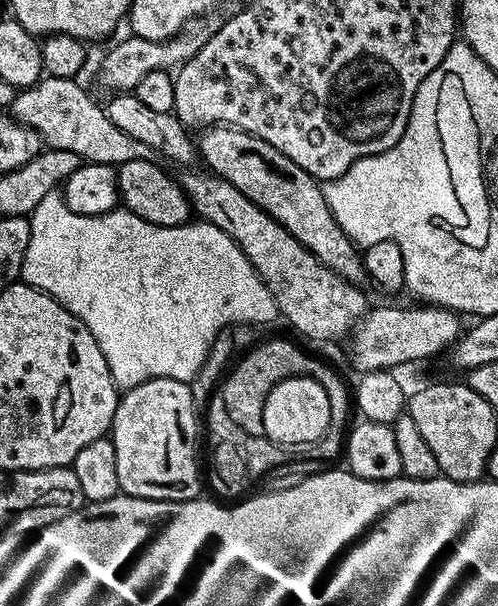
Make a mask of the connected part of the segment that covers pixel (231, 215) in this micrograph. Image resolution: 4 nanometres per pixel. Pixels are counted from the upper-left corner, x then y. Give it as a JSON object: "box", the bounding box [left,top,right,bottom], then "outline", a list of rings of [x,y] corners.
{"box":[178,170,369,340],"outline":[[[184,170],[178,176],[179,188],[187,196],[192,212],[202,222],[217,225],[217,229],[229,233],[231,240],[255,266],[255,272],[267,283],[267,288],[273,293],[279,307],[280,316],[284,320],[287,318],[301,334],[308,335],[311,339],[346,340],[369,310],[369,302],[359,292],[360,288],[324,265],[273,216],[249,201],[241,189],[229,185],[229,181],[219,175],[195,170]]]}

